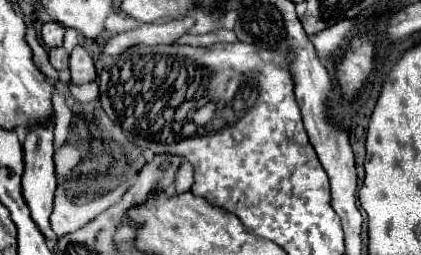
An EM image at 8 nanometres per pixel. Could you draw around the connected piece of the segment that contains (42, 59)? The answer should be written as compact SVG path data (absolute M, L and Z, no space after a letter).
M26 18L26 24L28 24L26 42L28 42L28 46L30 46L32 52L34 52L34 64L36 64L48 78L52 78L54 82L58 82L60 76L58 76L58 72L52 68L52 64L48 62L48 52L40 46L40 42L38 42L38 38L36 38L36 32L34 32L34 28L32 28L32 22L30 22L28 18Z

